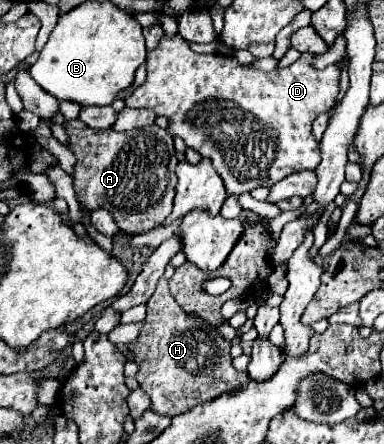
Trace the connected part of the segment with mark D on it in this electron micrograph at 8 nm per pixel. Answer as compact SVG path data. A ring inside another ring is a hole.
M165 35L157 51L147 55L147 81L125 99L125 105L133 109L143 107L157 115L165 115L169 119L169 133L173 137L181 137L187 147L211 159L229 195L239 195L255 187L273 187L289 173L315 169L321 161L319 143L311 133L311 121L335 107L341 69L339 65L315 69L313 57L313 53L303 53L293 65L263 73L255 71L253 67L239 65L231 55L193 53L181 35Z

